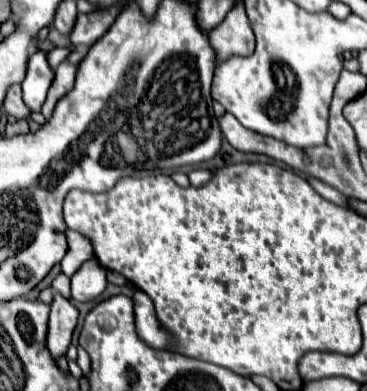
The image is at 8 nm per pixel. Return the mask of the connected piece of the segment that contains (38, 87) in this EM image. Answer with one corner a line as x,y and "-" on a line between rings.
36,50
28,58
26,78
22,80
24,102
32,112
40,112
40,106
46,100
46,92
54,80
54,70
48,64
48,54

